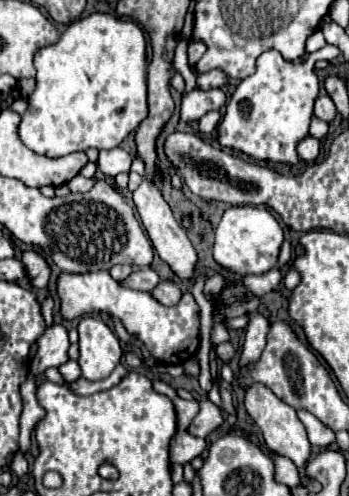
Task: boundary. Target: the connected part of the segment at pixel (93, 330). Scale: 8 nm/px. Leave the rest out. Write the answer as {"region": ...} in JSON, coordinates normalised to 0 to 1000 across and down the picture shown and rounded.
{"region":[[[241,639],[223,651],[223,675],[223,736],[235,744],[235,760],[252,768],[304,764],[350,720],[350,700],[332,675],[281,639]]]}

